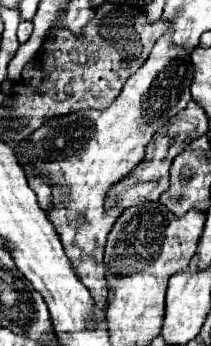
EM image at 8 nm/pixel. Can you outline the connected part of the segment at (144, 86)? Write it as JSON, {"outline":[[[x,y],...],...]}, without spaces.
{"outline":[[[172,28],[154,44],[146,64],[126,80],[118,98],[106,110],[78,110],[60,116],[40,126],[30,138],[32,144],[24,152],[40,174],[46,174],[54,192],[54,208],[48,214],[54,224],[66,256],[70,258],[74,272],[84,286],[92,292],[92,298],[100,308],[106,300],[106,268],[104,268],[104,244],[108,232],[122,208],[114,206],[104,210],[104,198],[112,184],[124,178],[144,158],[146,144],[152,134],[158,132],[170,116],[176,116],[186,108],[190,100],[190,84],[194,78],[194,66],[190,54],[194,48],[180,48],[172,42]]]}

